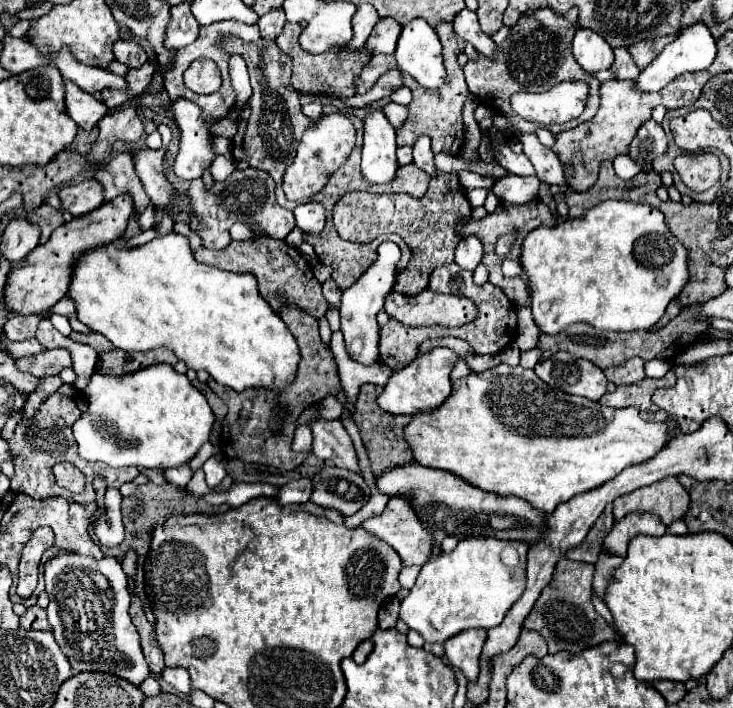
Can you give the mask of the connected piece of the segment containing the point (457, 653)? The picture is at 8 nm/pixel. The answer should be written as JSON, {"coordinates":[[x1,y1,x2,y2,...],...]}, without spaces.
{"coordinates":[[464,630,444,642,446,658,452,662,454,668,462,670,468,680,476,680,480,672,480,652,486,642,486,630]]}

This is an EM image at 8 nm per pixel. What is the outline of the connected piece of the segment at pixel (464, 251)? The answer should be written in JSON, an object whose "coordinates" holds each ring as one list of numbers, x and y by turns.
{"coordinates":[[474,234,464,236,456,248,456,264,464,270,474,270,480,264,482,254,484,254,484,250,482,250,480,238]]}

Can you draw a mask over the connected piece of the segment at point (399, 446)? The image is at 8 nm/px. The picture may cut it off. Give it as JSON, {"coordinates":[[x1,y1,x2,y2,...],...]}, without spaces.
{"coordinates":[[362,384,358,400,356,400,356,412,354,412,354,422,360,430,360,436,362,436,366,452,368,452,374,476,378,476,390,468,404,466,412,460,412,452,408,450,408,444,404,442,404,426,410,420,408,420,408,416,392,416,388,412,382,412,380,406,376,404,376,398,380,396,380,392,382,392,382,386]]}

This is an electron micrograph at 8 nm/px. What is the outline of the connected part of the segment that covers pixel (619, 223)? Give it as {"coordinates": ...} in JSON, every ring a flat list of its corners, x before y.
{"coordinates":[[604,200,582,218,532,230,522,244,520,262,530,284,534,322,546,334,556,334,574,322,588,322,598,330,612,332,648,330,662,318,668,302,678,298,690,278,688,250,672,236,664,214,648,204,628,200]]}

